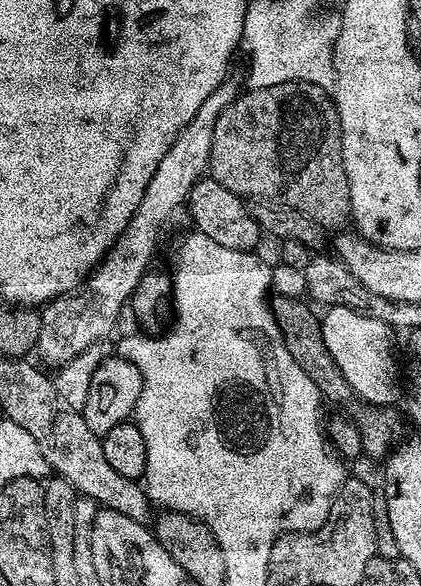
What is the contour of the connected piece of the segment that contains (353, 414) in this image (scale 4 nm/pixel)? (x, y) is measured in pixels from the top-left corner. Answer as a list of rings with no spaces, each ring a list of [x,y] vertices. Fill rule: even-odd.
[[[276,296],[271,299],[270,305],[272,315],[276,317],[276,323],[280,325],[280,332],[284,335],[284,343],[290,356],[294,356],[298,368],[302,368],[302,372],[306,372],[306,376],[314,380],[314,384],[320,389],[321,399],[328,401],[329,398],[330,401],[337,402],[338,405],[348,409],[347,417],[360,433],[361,448],[365,455],[369,454],[372,458],[380,458],[379,460],[387,459],[397,443],[401,441],[400,433],[404,430],[405,419],[402,414],[400,419],[400,414],[396,411],[397,407],[395,405],[373,406],[357,397],[327,350],[321,330],[321,319],[311,310],[313,307],[307,301]]]

